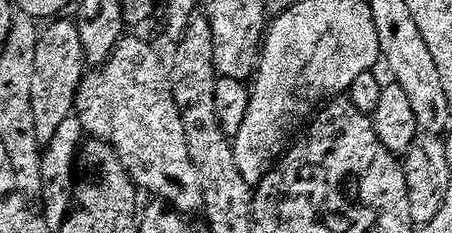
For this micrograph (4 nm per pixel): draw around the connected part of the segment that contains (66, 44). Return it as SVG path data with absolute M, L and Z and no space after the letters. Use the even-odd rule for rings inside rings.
M57 16L52 20L46 21L41 30L41 35L37 38L37 43L33 46L33 58L31 65L33 67L31 78L31 108L34 117L35 138L38 143L45 146L53 138L57 128L63 120L73 114L76 107L77 89L81 85L82 78L87 73L87 63L83 48L83 40L79 38L79 28L72 17Z

